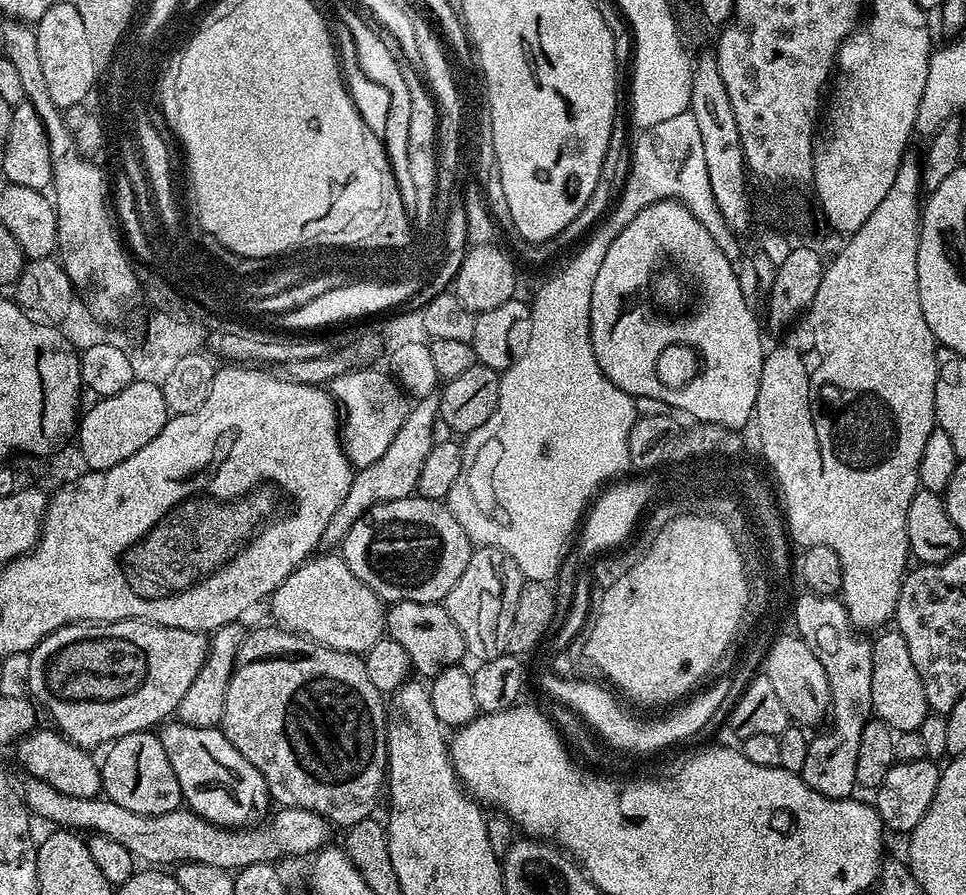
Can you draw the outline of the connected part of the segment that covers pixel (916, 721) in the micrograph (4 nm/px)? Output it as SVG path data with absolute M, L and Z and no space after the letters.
M884 630L872 640L874 670L870 674L870 694L875 719L885 723L894 733L919 732L922 722L930 715L926 702L926 690L922 690L922 678L914 670L906 638L898 630Z

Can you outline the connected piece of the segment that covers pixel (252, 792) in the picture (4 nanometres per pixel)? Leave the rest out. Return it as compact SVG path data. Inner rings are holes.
M168 722L159 729L158 735L166 758L170 758L170 766L174 766L174 775L184 795L183 803L191 812L223 828L246 828L269 815L268 784L260 771L238 754L219 727L198 728Z

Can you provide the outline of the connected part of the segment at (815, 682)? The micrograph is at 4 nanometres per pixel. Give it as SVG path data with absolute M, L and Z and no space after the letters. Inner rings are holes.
M798 634L792 636L777 635L771 641L767 655L763 659L763 675L770 678L774 690L782 706L786 706L789 717L797 725L809 726L816 724L829 715L832 707L830 686L826 682L826 670L822 670L822 662L814 658L814 650L806 646L806 642ZM780 636L780 637L779 637Z

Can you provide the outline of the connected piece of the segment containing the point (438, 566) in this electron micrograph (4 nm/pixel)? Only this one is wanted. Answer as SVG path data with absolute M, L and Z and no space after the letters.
M413 494L402 498L398 502L386 502L374 506L346 534L342 545L342 555L346 566L354 570L354 578L366 582L370 590L380 597L381 601L389 605L397 604L403 600L438 604L443 602L454 590L454 582L462 578L462 570L466 570L466 562L470 562L474 545L469 540L466 530L454 518L447 503L439 500L428 500L425 496Z

